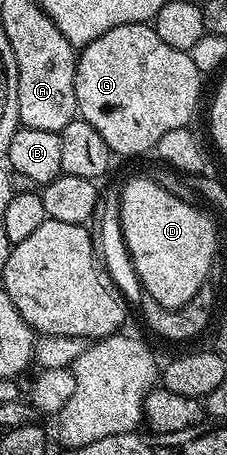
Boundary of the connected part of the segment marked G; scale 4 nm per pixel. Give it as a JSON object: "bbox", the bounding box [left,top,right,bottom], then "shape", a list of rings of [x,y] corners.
{"bbox":[75,24,203,157],"shape":[[[150,24],[113,27],[113,31],[105,31],[105,35],[78,50],[75,63],[77,113],[101,134],[105,143],[109,143],[112,154],[119,156],[120,153],[123,157],[150,154],[165,131],[177,131],[194,122],[195,112],[201,105],[199,92],[203,89],[203,81],[190,52],[169,47]]]}

